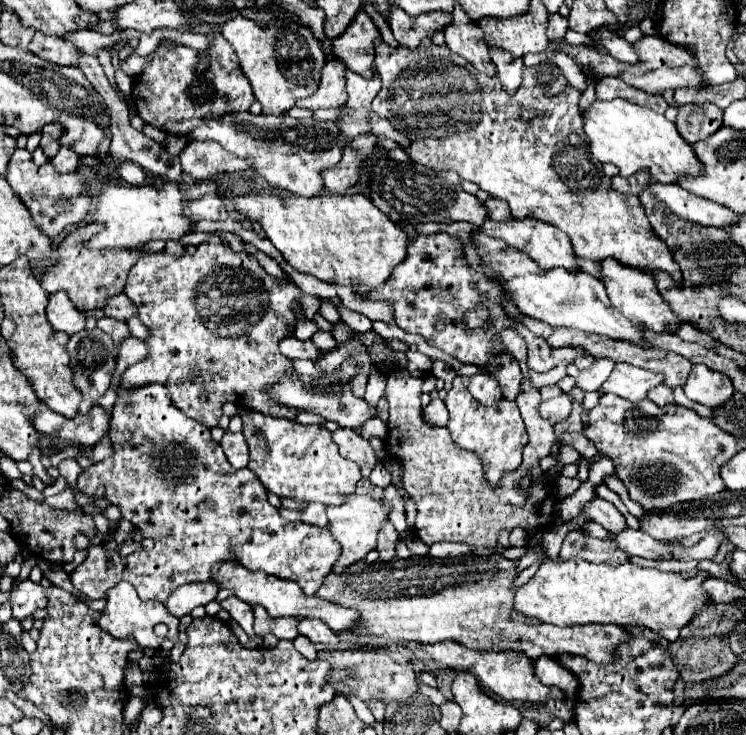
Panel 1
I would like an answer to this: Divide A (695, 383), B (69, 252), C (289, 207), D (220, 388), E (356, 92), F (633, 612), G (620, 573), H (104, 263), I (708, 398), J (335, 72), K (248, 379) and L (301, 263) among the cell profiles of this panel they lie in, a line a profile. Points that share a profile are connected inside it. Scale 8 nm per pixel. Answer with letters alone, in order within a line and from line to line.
A I
B H
C L
D K
E
F G
J

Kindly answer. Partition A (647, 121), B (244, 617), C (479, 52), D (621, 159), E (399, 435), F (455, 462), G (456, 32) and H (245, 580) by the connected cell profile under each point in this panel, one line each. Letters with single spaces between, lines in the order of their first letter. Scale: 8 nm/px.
A D
B
C G
E F
H

